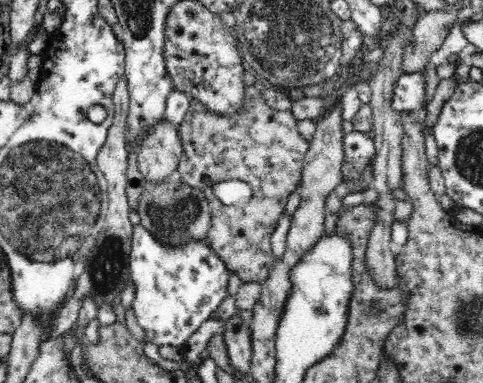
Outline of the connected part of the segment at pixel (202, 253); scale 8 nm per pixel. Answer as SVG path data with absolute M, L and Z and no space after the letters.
M140 225L133 226L129 259L131 282L136 285L136 298L132 308L145 336L159 347L177 346L184 350L186 340L202 326L202 322L214 317L213 313L227 297L229 276L222 259L204 241L174 247L163 246Z

